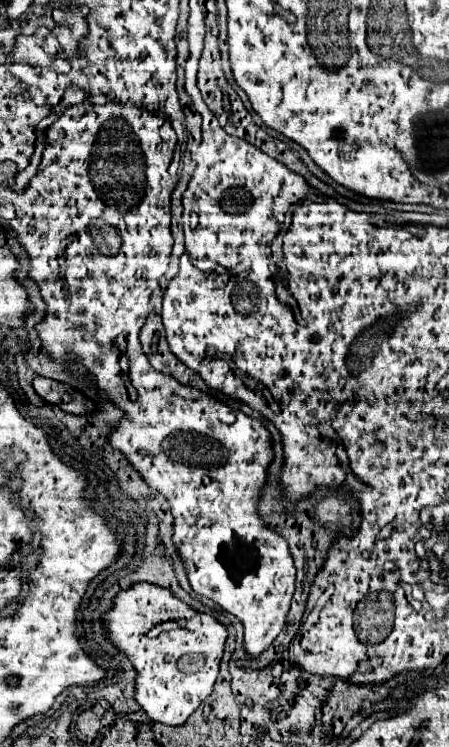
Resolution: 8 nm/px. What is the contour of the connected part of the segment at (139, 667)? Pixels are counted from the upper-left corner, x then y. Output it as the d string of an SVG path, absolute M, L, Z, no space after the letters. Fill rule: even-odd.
M134 583L130 585L130 589L124 589L114 597L114 605L100 619L102 629L112 645L120 653L126 653L126 657L136 669L134 699L144 713L152 721L164 725L182 725L190 717L190 713L212 693L228 633L224 625L218 623L214 617L194 611L190 605L176 598L170 590L154 583L146 583L150 587L142 585L144 583ZM168 621L172 621L172 625L176 627L170 627L158 633L156 637L146 637L146 623L150 631L155 625ZM188 657L192 657L194 661L184 665L184 659Z

